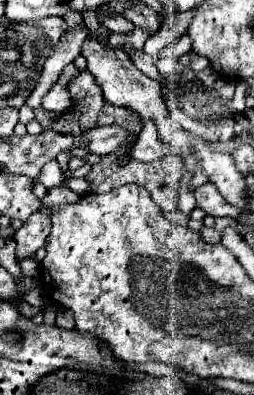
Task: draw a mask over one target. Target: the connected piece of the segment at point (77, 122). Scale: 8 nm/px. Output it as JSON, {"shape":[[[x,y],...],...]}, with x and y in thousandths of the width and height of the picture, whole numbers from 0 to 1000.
{"shape":[[[323,175],[291,195],[291,220],[276,220],[291,241],[307,241],[307,261],[260,281],[260,291],[213,291],[189,322],[173,332],[260,332],[260,342],[323,342],[323,332],[354,332],[370,322],[370,301],[386,301],[386,281],[417,266],[402,225],[386,210],[370,210],[370,190],[354,180]]]}

